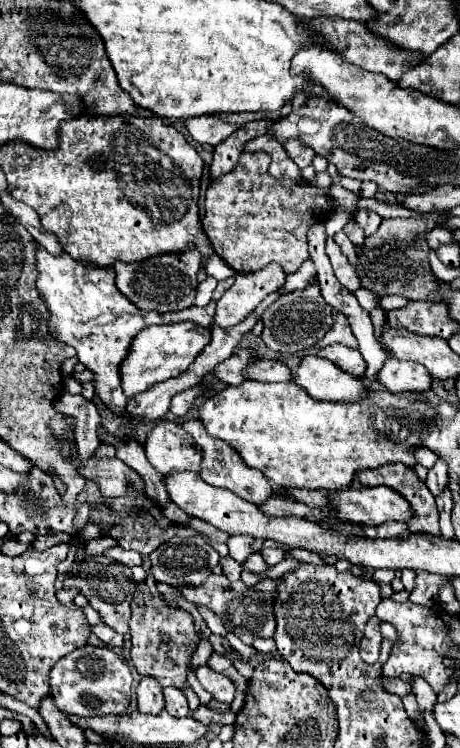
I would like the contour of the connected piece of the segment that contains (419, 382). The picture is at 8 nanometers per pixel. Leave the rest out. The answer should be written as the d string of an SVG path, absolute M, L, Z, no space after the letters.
M387 358L381 370L377 372L375 380L383 384L389 392L405 392L405 390L419 390L425 392L431 388L431 376L425 372L421 364L405 364L401 360Z

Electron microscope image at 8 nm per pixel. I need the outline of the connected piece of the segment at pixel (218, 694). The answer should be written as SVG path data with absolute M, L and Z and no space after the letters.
M199 666L199 668L195 668L195 676L199 678L201 686L203 686L207 692L213 694L213 698L217 698L219 702L227 702L227 704L233 702L235 684L233 684L227 676L213 672L209 666Z

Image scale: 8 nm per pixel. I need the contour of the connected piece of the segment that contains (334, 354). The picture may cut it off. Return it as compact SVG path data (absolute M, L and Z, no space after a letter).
M331 344L331 346L325 346L317 352L321 358L327 358L331 360L333 364L337 364L343 372L349 372L351 376L355 378L363 378L363 372L365 372L365 360L361 356L359 350L353 350L353 348L347 348L343 344Z

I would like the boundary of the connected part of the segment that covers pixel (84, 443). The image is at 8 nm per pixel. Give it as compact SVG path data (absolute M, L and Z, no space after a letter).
M63 392L55 402L55 410L59 414L75 418L75 442L79 448L79 456L87 460L99 446L97 438L97 426L101 424L97 406L93 402L87 402L83 396L73 396Z

